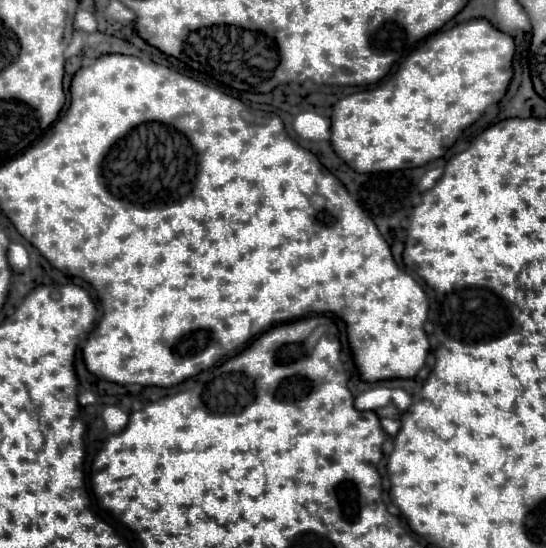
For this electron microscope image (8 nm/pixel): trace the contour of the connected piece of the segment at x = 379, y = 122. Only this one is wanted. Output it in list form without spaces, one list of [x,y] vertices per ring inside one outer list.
[[[470,20],[470,22],[464,22],[464,24],[458,24],[450,30],[444,30],[444,32],[436,32],[432,34],[430,38],[426,38],[424,42],[418,43],[418,48],[412,52],[400,64],[400,70],[395,74],[389,76],[382,81],[382,86],[378,86],[376,90],[370,90],[370,92],[358,92],[358,94],[352,94],[344,100],[340,100],[332,112],[332,146],[336,150],[336,154],[350,166],[354,168],[356,172],[390,172],[390,170],[404,170],[404,168],[416,168],[416,166],[424,166],[428,164],[430,160],[436,160],[436,158],[442,158],[446,154],[446,150],[456,142],[456,138],[468,128],[472,126],[488,106],[500,102],[510,86],[510,80],[514,76],[514,70],[512,70],[512,60],[514,60],[514,52],[516,52],[516,44],[514,44],[514,38],[510,34],[504,34],[500,30],[496,30],[488,20]]]

